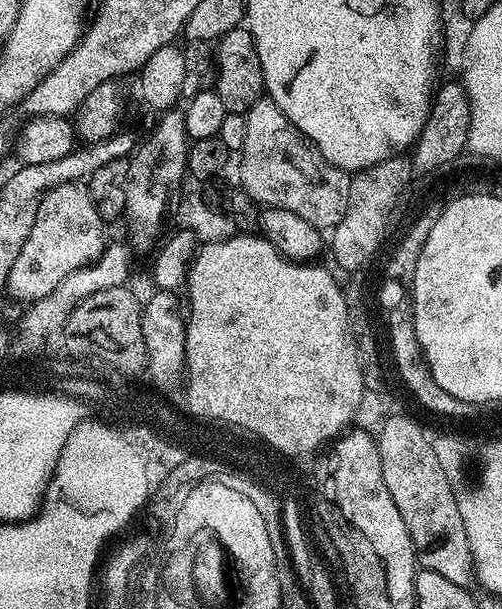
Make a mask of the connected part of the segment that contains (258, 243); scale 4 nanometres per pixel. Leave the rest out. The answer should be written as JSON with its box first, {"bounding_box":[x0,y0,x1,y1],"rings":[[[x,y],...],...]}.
{"bounding_box":[184,233,361,452],"rings":[[[236,233],[227,239],[204,242],[196,250],[187,272],[187,311],[185,307],[185,357],[184,368],[191,372],[191,407],[199,415],[219,415],[219,419],[235,419],[235,423],[247,423],[255,427],[259,435],[267,435],[271,443],[279,443],[285,452],[306,452],[318,447],[335,432],[341,433],[351,427],[349,421],[359,402],[361,393],[359,371],[355,364],[355,334],[351,328],[347,299],[339,288],[339,283],[323,267],[315,267],[311,261],[286,259],[269,240],[255,233]]]}

